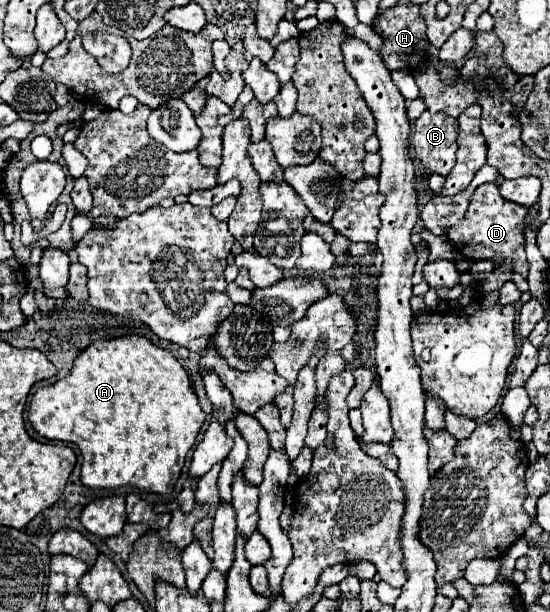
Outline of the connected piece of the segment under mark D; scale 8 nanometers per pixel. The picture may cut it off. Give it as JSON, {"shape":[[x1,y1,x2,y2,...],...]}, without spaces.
{"shape":[[482,184,474,190,464,218,448,230,448,238,452,240,456,250,460,250,460,254,470,260,494,260,496,254,502,254,504,258,502,264,512,264,514,272,526,278,528,276,528,262,524,258,524,218,526,216,528,216,528,208,504,200,498,194,496,184]]}

